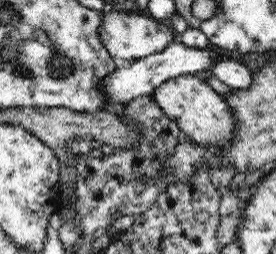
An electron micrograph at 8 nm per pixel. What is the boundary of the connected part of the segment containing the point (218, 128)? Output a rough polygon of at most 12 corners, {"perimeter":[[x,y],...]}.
{"perimeter":[[192,75],[150,98],[184,136],[221,149],[234,133],[222,96]]}

